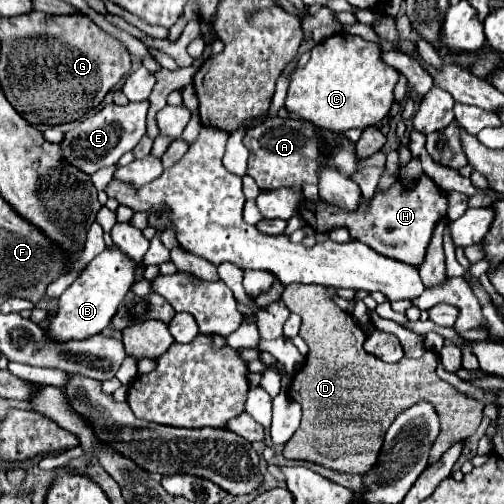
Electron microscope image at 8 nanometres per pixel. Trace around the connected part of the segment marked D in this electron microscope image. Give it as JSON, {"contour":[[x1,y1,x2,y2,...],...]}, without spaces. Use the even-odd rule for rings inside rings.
{"contour":[[290,283,286,285,286,291,282,294,282,301,289,311,302,317,302,327,300,327,300,337,310,345,310,353,306,357,304,367,294,375,292,387,288,393,292,399,296,399,302,405,304,417,298,433,284,445,284,457,286,459,302,459,302,461,312,461,318,463,326,469,340,471,340,473,366,473,366,469,372,469,372,465,378,459,384,433,390,427,390,421,410,405,418,403,420,399,428,399,434,403,440,419,442,419,442,431,432,447,430,453,430,463,436,463,454,443,468,439,470,435,476,433,480,421,482,421,482,411,484,403,460,393,446,381,438,379,436,375,436,357,432,351,426,351,420,359,408,359,404,357,402,361,390,365,380,361,378,357,370,355,364,351,364,341,366,335,362,329,354,323,352,315,342,311,330,297,330,293,322,285,302,285,302,283]]}

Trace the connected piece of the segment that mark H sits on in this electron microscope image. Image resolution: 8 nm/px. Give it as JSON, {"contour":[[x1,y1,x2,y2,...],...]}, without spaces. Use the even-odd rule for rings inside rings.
{"contour":[[422,175,408,187,398,179,388,191,376,191,370,201,362,197,356,211,344,211,322,199,314,201,304,199,298,205,298,215,316,233,330,233,336,227,346,227,352,239,362,241,376,253,418,267,422,263,422,257,426,255,426,245,430,243,434,225,442,217,446,217,446,209,448,209,448,195,428,175]]}

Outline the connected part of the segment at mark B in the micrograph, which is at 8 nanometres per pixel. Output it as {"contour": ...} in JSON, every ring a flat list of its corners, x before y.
{"contour":[[116,247,104,249,98,257,94,257,88,263,86,271,82,271,80,277,58,299,58,311,44,327,48,339,56,343,66,343,102,333,112,321,126,293,130,291,130,285,134,283,134,271,136,271,134,261,128,255,124,255,120,249]]}

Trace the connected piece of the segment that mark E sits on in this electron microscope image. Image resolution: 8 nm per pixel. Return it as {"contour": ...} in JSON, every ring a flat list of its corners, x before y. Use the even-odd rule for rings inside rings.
{"contour":[[110,103,96,115,84,119,76,129,68,131,62,139,62,157,76,169,92,175,94,171,114,165,126,151,132,151,134,145,146,133,146,113,150,103,128,103,124,107]]}

